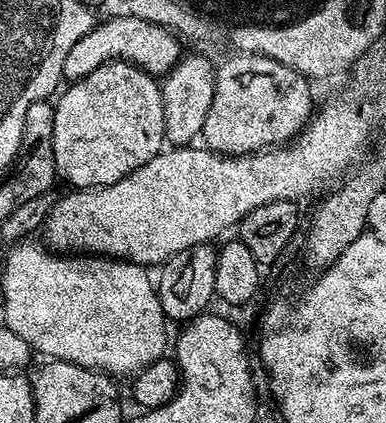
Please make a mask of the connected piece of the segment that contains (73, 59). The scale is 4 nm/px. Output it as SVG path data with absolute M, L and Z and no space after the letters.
M112 17L109 21L93 24L92 30L70 51L66 51L66 63L62 63L62 78L65 82L71 83L81 81L90 71L102 67L107 61L128 61L131 65L137 65L153 75L169 73L180 62L182 50L181 38L173 33L171 29L162 27L158 23L148 23L146 19L129 17Z

